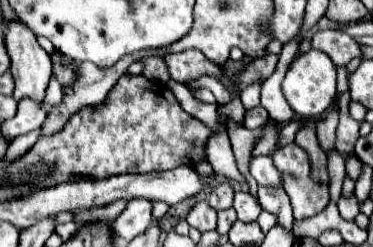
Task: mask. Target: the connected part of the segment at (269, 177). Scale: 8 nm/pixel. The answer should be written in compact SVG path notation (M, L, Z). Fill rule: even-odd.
M271 156L251 158L249 170L251 170L251 176L253 176L261 186L283 186L281 174L279 174L277 168L273 166Z

